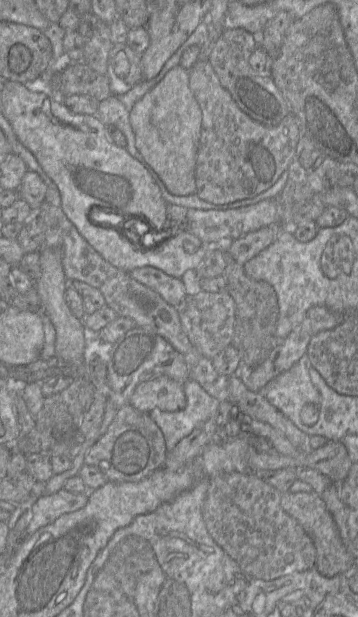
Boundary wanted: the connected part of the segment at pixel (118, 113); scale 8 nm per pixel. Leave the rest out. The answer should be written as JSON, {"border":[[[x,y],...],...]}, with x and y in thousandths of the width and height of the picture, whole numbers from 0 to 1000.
{"border":[[[310,154],[277,165],[271,190],[288,201],[316,203],[346,217],[355,245],[408,271],[399,253],[377,237],[377,219],[363,201],[360,180],[324,154]]]}

